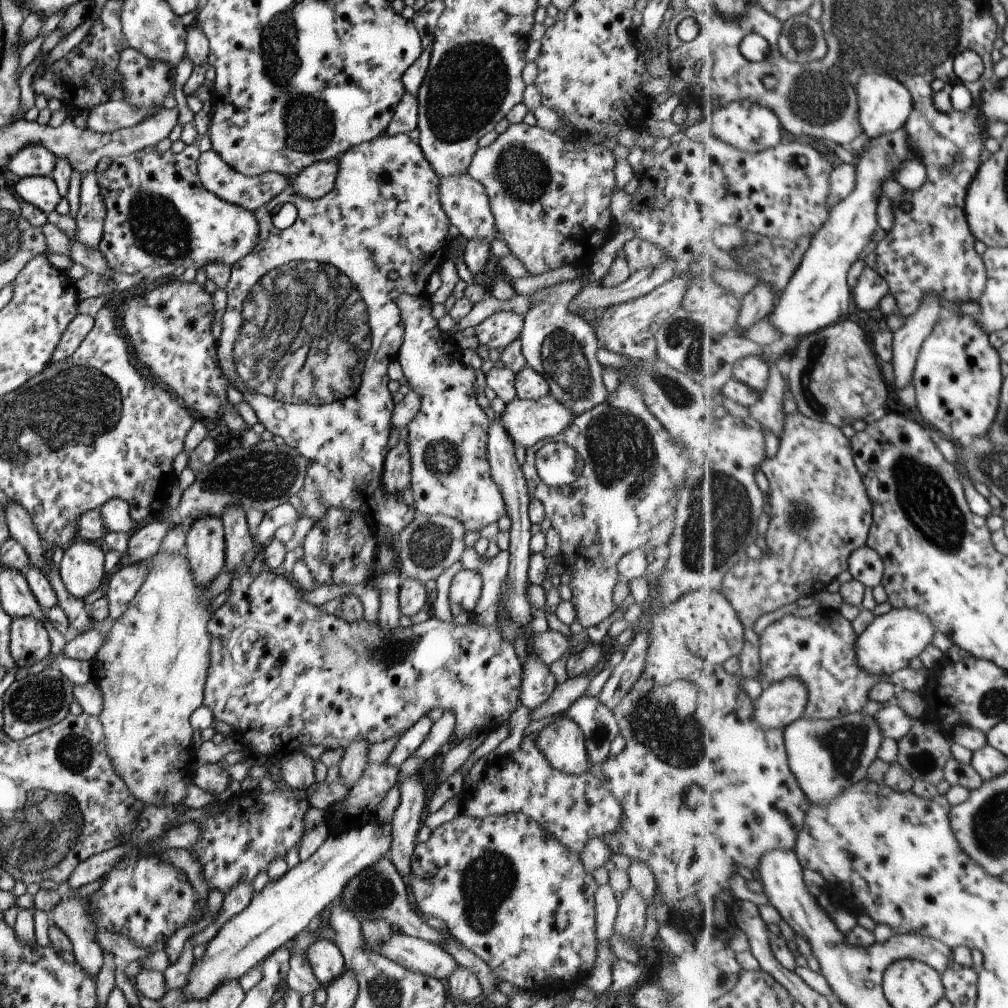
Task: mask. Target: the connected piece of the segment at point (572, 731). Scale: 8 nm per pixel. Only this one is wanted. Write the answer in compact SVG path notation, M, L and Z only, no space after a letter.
M567 716L553 718L551 724L539 730L535 746L559 772L578 775L590 768L583 734L579 726Z

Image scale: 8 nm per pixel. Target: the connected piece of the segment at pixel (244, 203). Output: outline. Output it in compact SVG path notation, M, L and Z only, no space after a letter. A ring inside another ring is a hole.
M211 149L199 154L197 164L195 164L195 172L197 172L199 182L201 182L203 188L215 194L215 196L219 197L219 200L240 206L249 212L261 208L263 204L267 204L273 196L277 196L277 194L279 194L281 190L285 190L288 185L288 178L276 172L263 172L263 174L259 174L259 176L241 174L233 170L228 164L225 164Z

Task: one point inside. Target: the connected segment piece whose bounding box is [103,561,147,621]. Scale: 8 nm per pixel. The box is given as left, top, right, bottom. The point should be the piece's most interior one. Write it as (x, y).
(122, 585)

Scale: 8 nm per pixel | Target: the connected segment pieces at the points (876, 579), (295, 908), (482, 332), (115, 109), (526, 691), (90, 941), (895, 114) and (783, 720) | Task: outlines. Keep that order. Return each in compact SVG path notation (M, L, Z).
M867 546L858 548L851 554L849 572L853 579L863 582L873 589L882 584L885 576L885 564L877 550Z
M367 824L341 834L329 834L309 858L287 870L279 880L269 880L269 883L260 892L253 892L249 904L217 930L217 934L206 944L203 956L199 960L193 961L187 972L185 985L179 988L183 1000L199 1000L200 1003L203 1003L219 984L223 984L227 980L238 979L246 971L257 967L263 958L269 956L281 944L293 939L308 925L311 925L321 910L324 910L332 900L339 898L345 884L355 874L359 874L365 868L369 868L371 864L375 864L375 860L383 858L389 852L389 846L391 846L390 824L385 824L385 826Z
M495 312L474 327L474 336L487 348L505 348L520 335L524 315L515 312Z
M114 97L89 109L85 128L105 134L117 129L135 126L137 122L141 122L147 116L150 116L149 112L140 111L139 108L131 108L127 102Z
M533 652L527 653L521 671L519 701L530 711L539 708L551 696L555 688L556 677L549 671Z
M75 889L67 890L57 906L47 913L47 920L67 936L75 962L87 972L87 976L96 978L101 968L102 952L95 940L95 924L87 912L87 897L75 896Z
M886 73L863 74L863 78L859 79L858 94L862 128L870 139L877 139L904 128L907 120L910 119L911 112L915 109L914 97L910 89L902 81L887 76Z
M787 678L781 682L764 687L760 697L753 702L755 708L755 720L759 722L760 729L763 730L784 730L797 719L805 716L807 704L810 703L810 689L807 684L799 678Z

